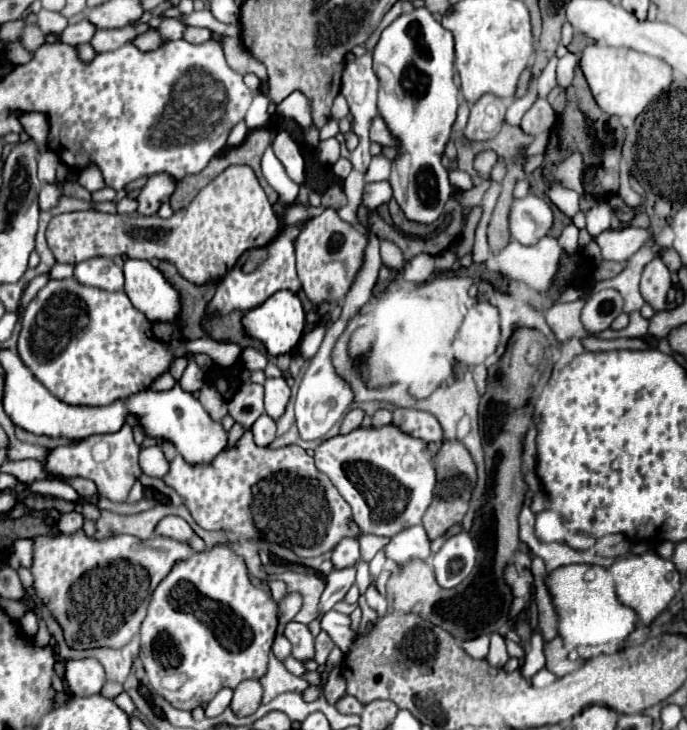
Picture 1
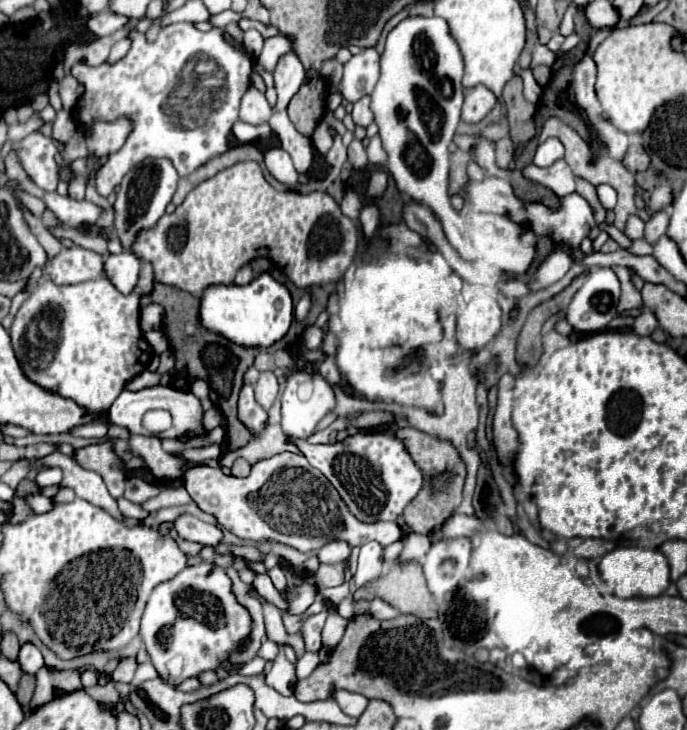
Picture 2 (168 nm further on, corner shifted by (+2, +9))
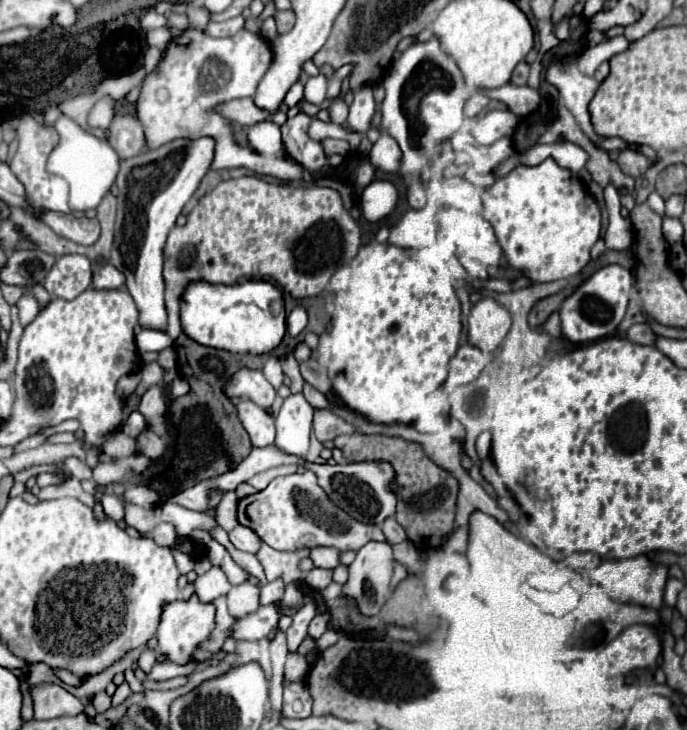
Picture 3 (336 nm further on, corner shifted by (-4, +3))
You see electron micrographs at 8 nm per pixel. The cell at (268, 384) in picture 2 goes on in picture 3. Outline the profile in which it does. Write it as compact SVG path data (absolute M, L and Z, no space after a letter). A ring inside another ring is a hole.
M241 368L225 386L227 396L235 398L235 396L245 396L249 400L253 400L255 404L259 404L261 408L271 408L277 392L275 388L267 382L267 378L263 376L261 370L249 370L249 368Z

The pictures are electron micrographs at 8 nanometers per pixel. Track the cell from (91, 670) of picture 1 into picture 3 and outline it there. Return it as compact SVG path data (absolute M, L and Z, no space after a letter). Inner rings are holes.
M103 690L103 692L97 692L97 694L93 696L93 704L95 704L95 710L101 714L101 712L105 712L105 710L111 708L111 698L109 698L109 694Z

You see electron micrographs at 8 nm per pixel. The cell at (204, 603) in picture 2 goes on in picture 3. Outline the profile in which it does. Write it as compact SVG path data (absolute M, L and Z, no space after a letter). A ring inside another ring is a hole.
M191 594L189 600L175 600L163 606L163 614L157 628L157 650L167 656L175 664L189 664L193 658L193 652L201 642L209 638L209 634L215 630L215 606L205 604L197 598L197 594Z

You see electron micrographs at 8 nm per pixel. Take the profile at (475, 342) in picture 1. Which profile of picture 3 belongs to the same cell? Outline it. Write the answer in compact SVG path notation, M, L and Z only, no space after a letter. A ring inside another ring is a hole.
M493 298L479 300L469 314L469 344L481 352L493 352L505 340L511 328L509 312Z

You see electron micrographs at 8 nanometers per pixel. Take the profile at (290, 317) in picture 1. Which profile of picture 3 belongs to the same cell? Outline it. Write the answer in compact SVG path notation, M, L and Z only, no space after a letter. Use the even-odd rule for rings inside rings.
M265 280L221 286L209 282L189 284L181 300L181 326L195 342L241 354L269 354L287 332L285 302L279 288Z

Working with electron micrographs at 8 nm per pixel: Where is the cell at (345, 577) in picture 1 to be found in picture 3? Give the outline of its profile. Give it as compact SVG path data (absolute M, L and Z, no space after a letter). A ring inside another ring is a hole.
M277 604L261 606L257 612L237 620L233 638L235 640L261 640L269 634L269 630L273 626L279 624L281 616L293 616L297 610L299 608L289 608L285 604L281 604L281 606L277 606Z

